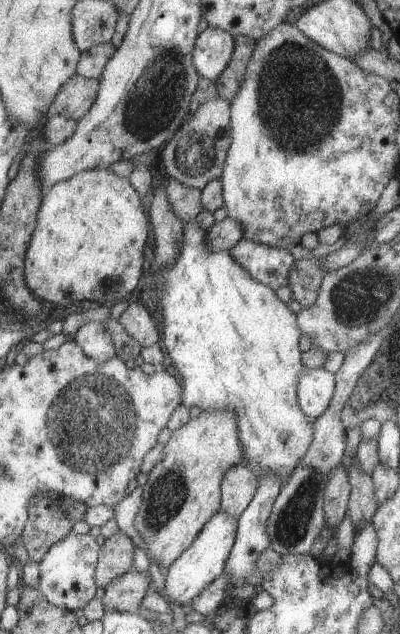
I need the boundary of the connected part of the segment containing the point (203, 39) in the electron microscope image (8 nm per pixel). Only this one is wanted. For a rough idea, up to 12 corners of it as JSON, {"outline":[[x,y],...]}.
{"outline":[[222,28],[198,34],[192,60],[216,81],[232,59],[234,37]]}

